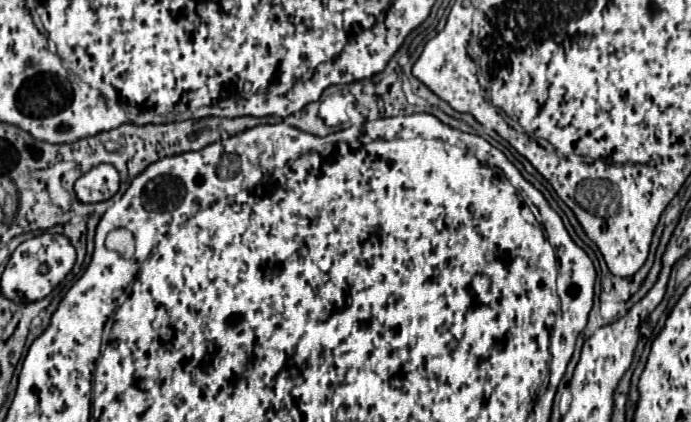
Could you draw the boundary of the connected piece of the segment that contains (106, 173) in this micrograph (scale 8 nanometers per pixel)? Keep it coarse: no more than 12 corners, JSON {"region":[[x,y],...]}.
{"region":[[109,163],[97,165],[75,181],[81,203],[111,199],[120,175]]}

